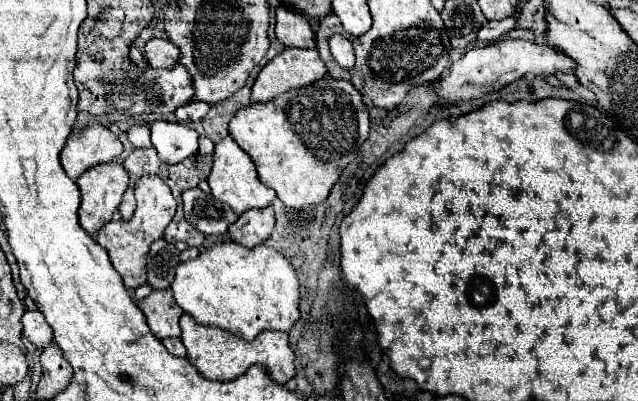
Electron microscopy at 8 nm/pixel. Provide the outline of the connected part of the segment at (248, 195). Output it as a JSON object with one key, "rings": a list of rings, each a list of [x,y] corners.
{"rings":[[[227,136],[227,138],[223,138],[221,142],[215,144],[213,168],[211,168],[211,174],[209,174],[207,182],[209,182],[209,186],[211,186],[213,198],[221,200],[223,204],[229,204],[231,210],[237,212],[239,216],[241,216],[247,208],[251,208],[253,204],[273,204],[273,200],[275,200],[275,192],[259,182],[255,164],[253,164],[251,158],[231,140],[231,136]]]}

